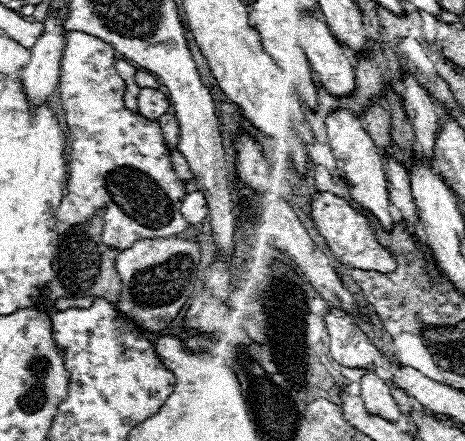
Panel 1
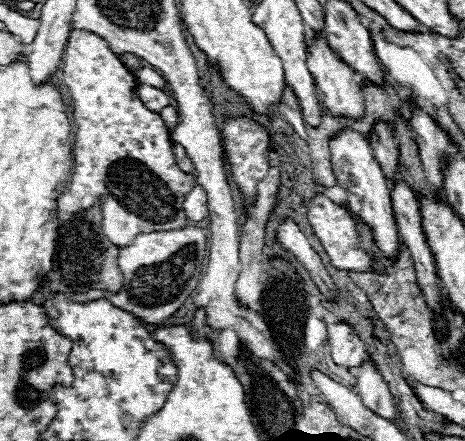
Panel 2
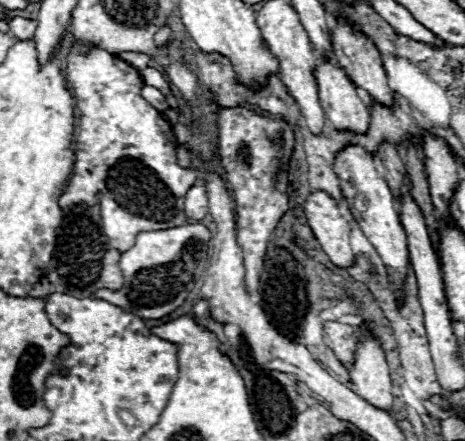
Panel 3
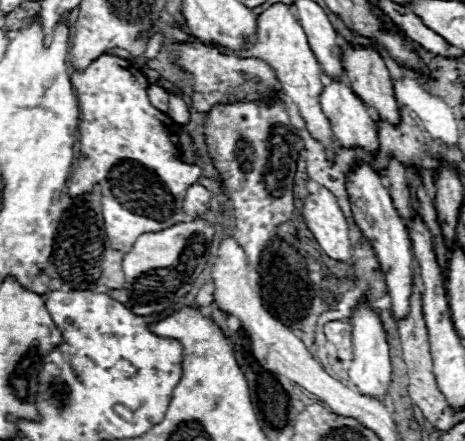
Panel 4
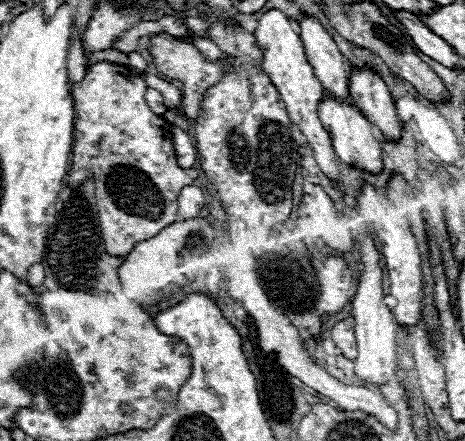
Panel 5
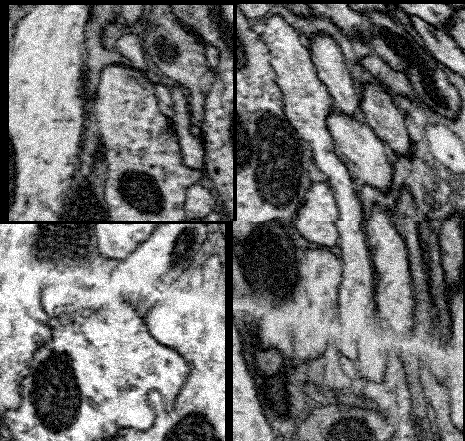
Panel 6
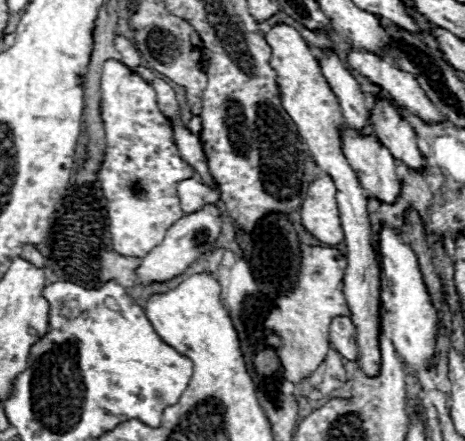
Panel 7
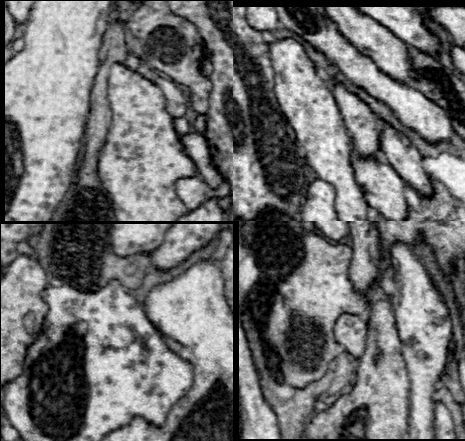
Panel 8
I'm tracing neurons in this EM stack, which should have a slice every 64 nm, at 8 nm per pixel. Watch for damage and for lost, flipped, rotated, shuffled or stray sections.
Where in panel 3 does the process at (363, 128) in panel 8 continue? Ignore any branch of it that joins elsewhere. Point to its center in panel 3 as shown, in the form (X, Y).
(313, 17)

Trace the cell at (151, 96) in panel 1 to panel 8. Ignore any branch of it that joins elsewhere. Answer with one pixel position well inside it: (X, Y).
(176, 104)

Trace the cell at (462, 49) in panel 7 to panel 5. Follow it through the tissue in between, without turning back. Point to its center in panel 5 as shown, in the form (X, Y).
(433, 46)

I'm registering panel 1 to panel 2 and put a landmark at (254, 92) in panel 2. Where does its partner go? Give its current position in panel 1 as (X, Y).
(253, 97)

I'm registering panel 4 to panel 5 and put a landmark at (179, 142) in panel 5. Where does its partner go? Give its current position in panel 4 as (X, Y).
(184, 140)

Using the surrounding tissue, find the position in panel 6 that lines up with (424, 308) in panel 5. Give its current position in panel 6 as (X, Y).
(411, 309)

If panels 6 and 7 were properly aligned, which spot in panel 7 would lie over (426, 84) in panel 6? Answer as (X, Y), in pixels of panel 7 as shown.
(428, 81)

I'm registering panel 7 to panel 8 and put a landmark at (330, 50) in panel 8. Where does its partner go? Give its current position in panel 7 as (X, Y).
(330, 43)

